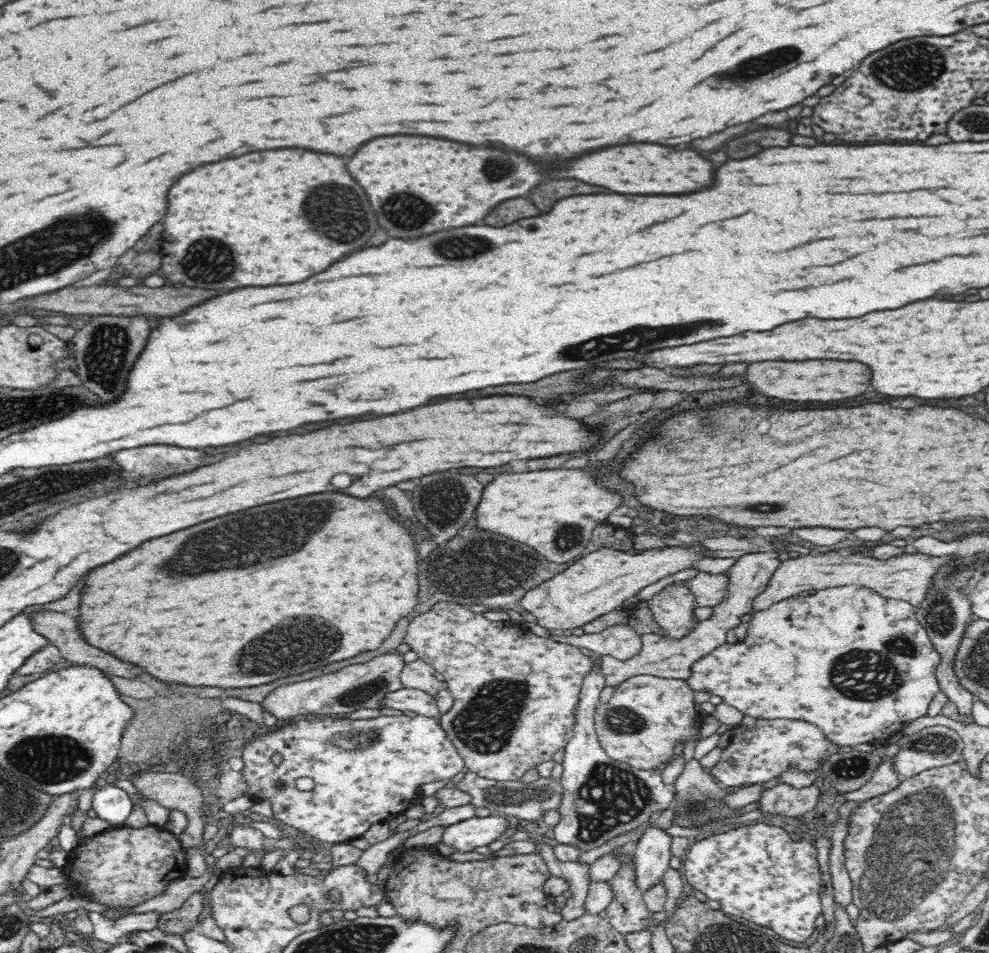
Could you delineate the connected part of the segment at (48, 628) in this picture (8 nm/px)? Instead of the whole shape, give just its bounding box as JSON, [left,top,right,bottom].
[32,610,144,678]

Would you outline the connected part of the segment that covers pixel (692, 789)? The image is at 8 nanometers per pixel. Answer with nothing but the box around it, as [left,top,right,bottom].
[672,758,741,830]

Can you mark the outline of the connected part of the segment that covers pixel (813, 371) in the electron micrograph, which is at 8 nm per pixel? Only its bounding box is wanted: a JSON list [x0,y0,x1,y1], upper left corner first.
[746,360,872,402]

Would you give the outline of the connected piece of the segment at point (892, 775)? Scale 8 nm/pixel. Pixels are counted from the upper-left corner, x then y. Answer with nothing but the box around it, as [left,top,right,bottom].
[844,759,902,802]

